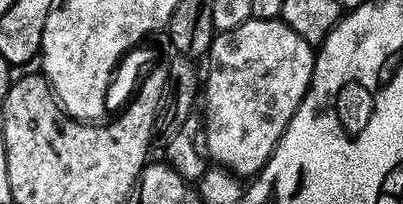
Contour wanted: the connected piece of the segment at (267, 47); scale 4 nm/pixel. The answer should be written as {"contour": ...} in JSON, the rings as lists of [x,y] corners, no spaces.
{"contour":[[[253,19],[233,29],[217,32],[216,36],[212,38],[212,45],[208,48],[206,54],[207,61],[208,73],[206,69],[206,76],[202,81],[202,101],[205,101],[208,106],[202,109],[202,116],[204,118],[204,142],[208,148],[209,158],[219,168],[228,169],[241,179],[255,178],[256,174],[263,169],[265,163],[270,159],[272,152],[276,150],[276,144],[282,139],[282,135],[286,131],[290,119],[296,114],[298,107],[302,103],[302,99],[306,95],[308,85],[312,81],[312,67],[314,64],[313,46],[307,45],[302,39],[302,35],[295,33],[283,19],[277,19],[275,21],[258,21]]]}

